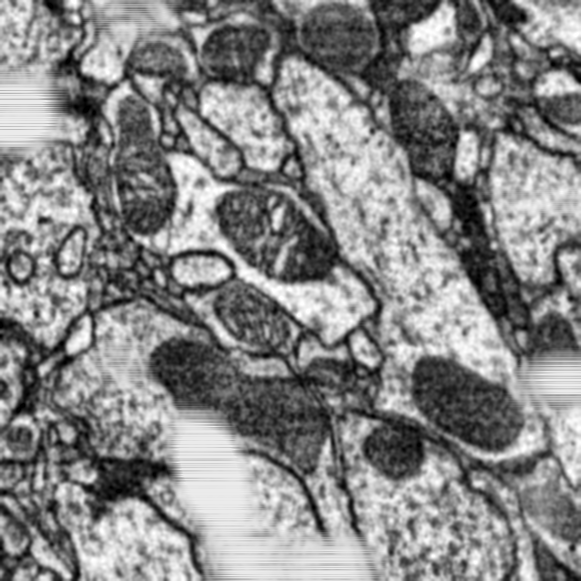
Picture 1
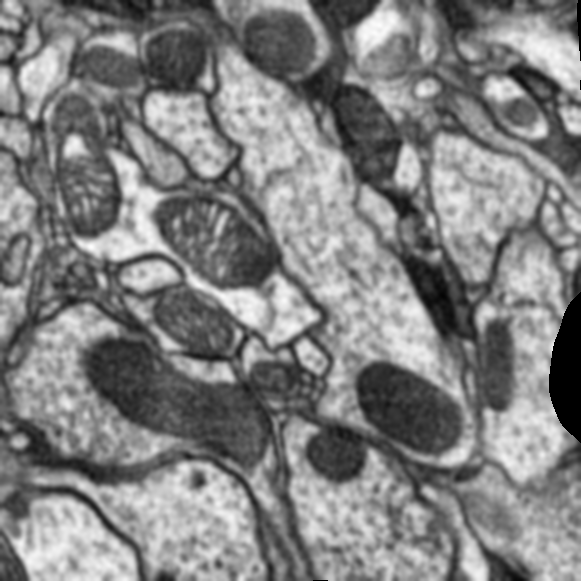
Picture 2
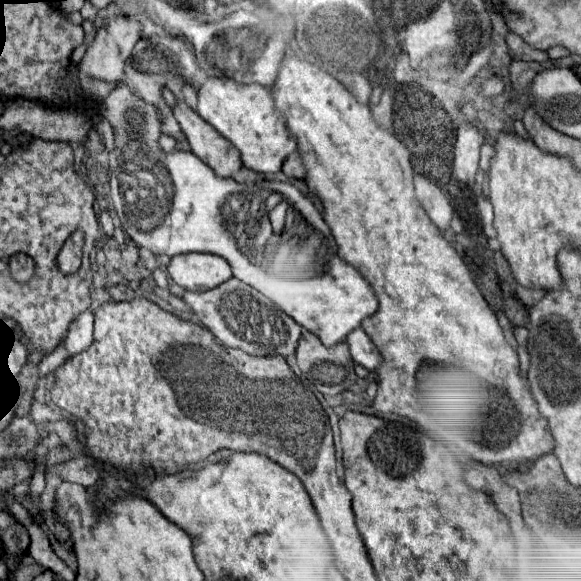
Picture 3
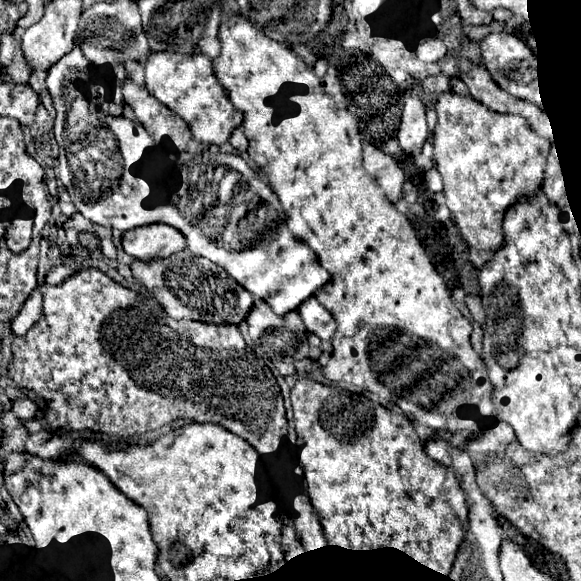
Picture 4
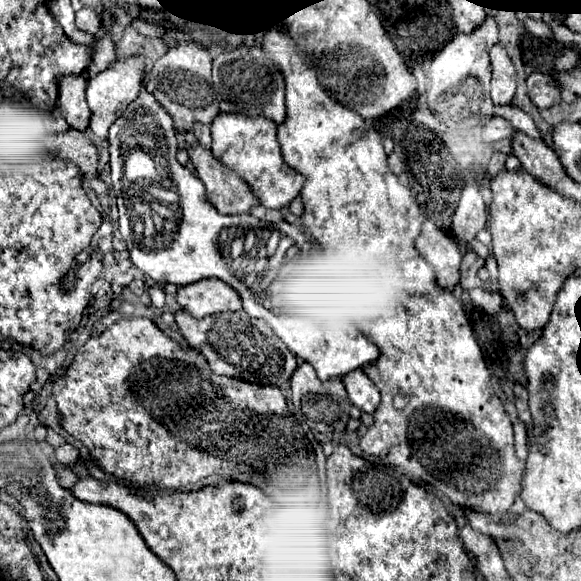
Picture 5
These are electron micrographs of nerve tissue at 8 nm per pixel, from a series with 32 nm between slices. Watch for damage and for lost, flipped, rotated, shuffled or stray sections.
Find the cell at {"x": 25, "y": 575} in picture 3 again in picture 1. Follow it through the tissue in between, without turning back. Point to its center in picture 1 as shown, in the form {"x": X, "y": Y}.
{"x": 21, "y": 580}

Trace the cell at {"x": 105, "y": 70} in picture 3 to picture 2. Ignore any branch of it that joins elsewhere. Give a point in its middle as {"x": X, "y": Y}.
{"x": 38, "y": 78}

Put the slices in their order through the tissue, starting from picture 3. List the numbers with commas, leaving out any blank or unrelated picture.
3, 1, 4, 2, 5

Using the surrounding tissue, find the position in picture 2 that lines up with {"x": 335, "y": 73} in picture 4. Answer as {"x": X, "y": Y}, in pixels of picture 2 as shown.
{"x": 332, "y": 110}

